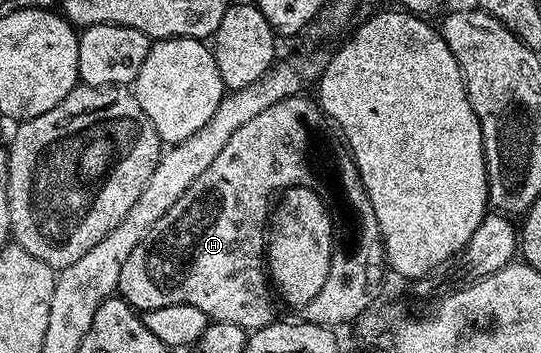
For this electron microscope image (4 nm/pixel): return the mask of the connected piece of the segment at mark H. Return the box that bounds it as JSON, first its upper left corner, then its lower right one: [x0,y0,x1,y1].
[117,96,387,332]

